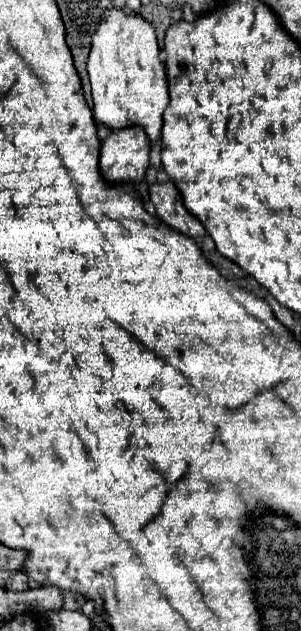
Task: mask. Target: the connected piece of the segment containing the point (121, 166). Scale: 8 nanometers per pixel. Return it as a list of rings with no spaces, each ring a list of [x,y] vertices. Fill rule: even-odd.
[[[141,126],[111,132],[101,146],[101,174],[109,182],[141,182],[149,168],[151,142]]]

